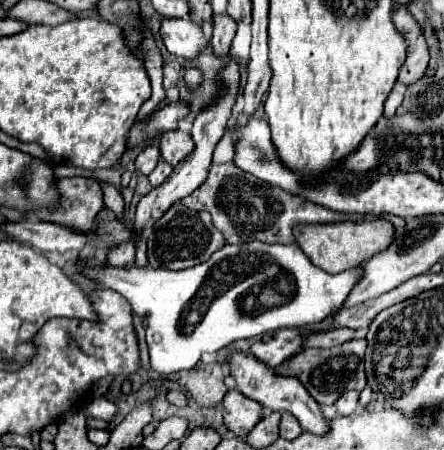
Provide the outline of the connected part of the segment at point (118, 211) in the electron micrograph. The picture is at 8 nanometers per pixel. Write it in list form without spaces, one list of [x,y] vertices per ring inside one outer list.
[[[100,182],[102,192],[104,192],[104,204],[106,208],[110,208],[116,218],[124,218],[124,200],[122,200],[122,192],[118,186],[112,186],[108,182]]]

